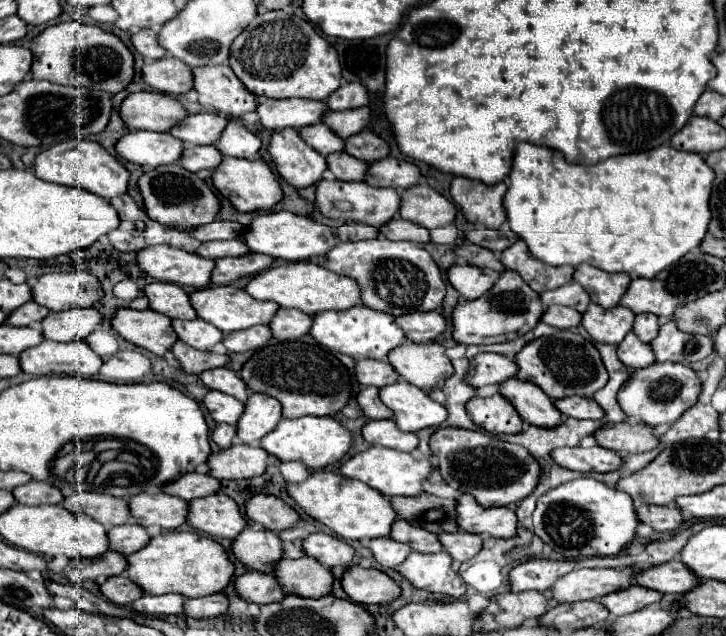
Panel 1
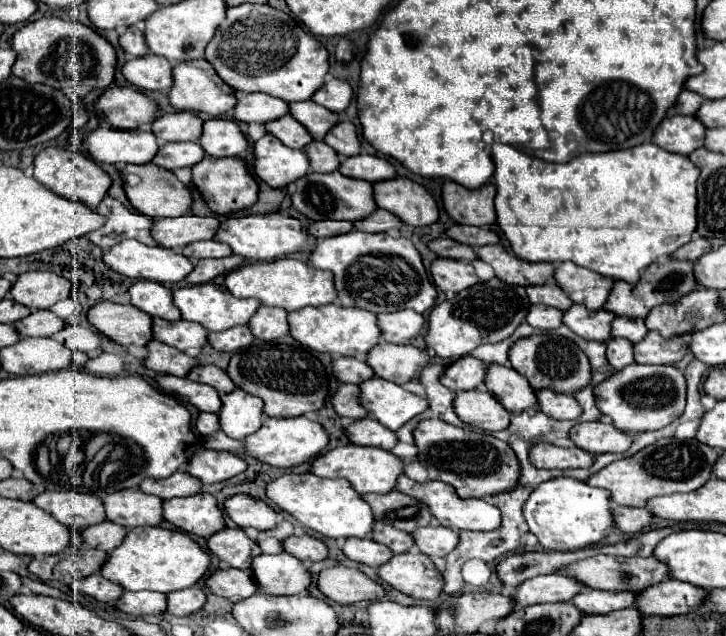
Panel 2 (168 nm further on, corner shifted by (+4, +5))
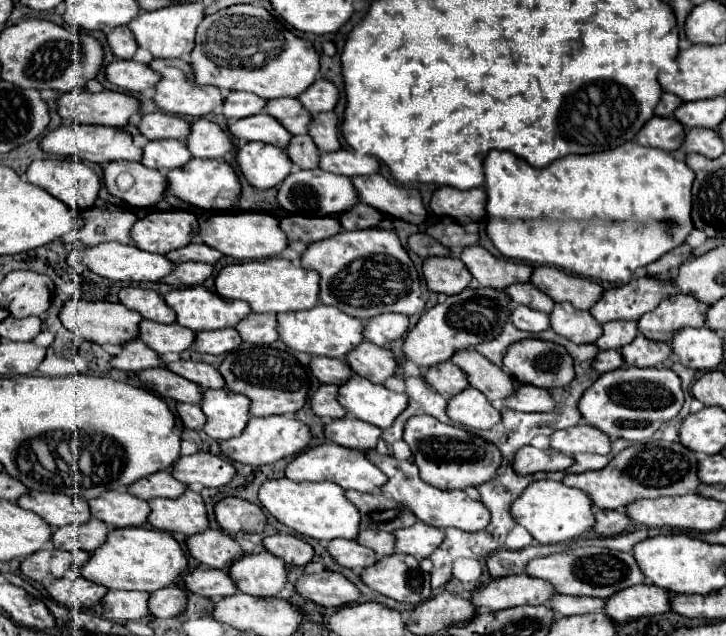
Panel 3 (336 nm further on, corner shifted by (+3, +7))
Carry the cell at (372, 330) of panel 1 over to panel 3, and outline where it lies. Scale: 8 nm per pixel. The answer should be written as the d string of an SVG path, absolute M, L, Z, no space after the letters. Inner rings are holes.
M316 305L310 311L278 313L276 317L278 317L278 335L284 341L284 345L292 351L344 359L364 339L362 337L362 321L342 313L340 309L328 307L328 305Z

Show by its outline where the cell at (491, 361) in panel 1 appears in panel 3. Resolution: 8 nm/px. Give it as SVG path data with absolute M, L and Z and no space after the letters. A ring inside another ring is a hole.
M444 361L444 363L438 363L430 369L424 371L422 379L438 393L448 393L450 397L454 397L456 393L464 391L468 387L468 381L466 381L466 375L462 373L462 369L454 367L452 361Z

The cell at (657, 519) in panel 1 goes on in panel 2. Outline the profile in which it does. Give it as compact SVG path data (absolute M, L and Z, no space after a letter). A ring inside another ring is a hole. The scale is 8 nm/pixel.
M611 503L611 511L615 515L615 525L623 533L639 533L653 521L653 513L649 509L635 509Z

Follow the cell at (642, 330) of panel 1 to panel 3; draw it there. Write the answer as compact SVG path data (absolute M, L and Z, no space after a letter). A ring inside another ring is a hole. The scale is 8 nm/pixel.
M612 321L612 323L606 323L602 329L604 333L594 343L598 345L598 349L620 349L622 345L628 345L630 341L634 341L634 337L638 335L634 321Z

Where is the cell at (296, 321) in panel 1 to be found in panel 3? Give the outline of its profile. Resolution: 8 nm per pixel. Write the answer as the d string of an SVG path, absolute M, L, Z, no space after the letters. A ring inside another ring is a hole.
M250 313L248 317L244 317L238 325L236 331L240 333L242 341L252 343L252 345L268 345L272 341L278 339L278 331L276 331L276 315L258 315L258 313Z

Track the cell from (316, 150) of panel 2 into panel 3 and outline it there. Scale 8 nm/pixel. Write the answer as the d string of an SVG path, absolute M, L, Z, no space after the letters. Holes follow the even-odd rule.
M294 135L286 147L286 153L298 169L316 169L318 167L320 153L308 135Z

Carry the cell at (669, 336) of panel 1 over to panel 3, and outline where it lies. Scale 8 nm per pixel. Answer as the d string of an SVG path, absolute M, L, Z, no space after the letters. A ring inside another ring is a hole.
M636 335L636 339L620 349L626 365L634 367L654 367L656 363L662 363L670 357L670 347L666 343L654 343L642 335Z

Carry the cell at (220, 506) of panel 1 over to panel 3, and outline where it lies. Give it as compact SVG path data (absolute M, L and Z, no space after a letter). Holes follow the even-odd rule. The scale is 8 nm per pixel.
M186 489L178 499L150 499L150 525L168 533L196 535L208 529L206 507L200 493Z

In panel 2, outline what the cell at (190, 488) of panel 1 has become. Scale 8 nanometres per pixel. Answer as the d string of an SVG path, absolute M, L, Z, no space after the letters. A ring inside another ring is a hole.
M177 471L173 473L169 479L145 479L145 483L141 483L141 491L153 493L153 495L161 495L163 499L173 499L173 497L189 497L193 493L199 493L201 489L201 481L197 481L197 477Z

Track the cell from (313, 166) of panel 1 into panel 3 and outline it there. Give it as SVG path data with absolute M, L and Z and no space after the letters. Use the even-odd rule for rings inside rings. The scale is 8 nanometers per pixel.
M258 141L236 149L236 163L244 179L254 189L278 187L292 171L290 157L286 157L284 149Z

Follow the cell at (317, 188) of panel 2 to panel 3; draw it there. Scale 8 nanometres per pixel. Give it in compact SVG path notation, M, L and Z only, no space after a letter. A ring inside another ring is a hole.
M296 169L292 171L278 189L278 203L288 213L302 213L306 217L320 217L320 215L340 215L346 209L354 207L358 203L358 197L354 197L354 185L350 185L348 177L326 173L322 169Z

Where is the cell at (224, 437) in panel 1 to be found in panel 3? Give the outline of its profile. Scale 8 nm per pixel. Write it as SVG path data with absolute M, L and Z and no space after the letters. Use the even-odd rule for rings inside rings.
M190 403L176 405L176 415L188 429L200 429L204 425L204 413L200 413L200 411L202 409L198 405L190 405Z

